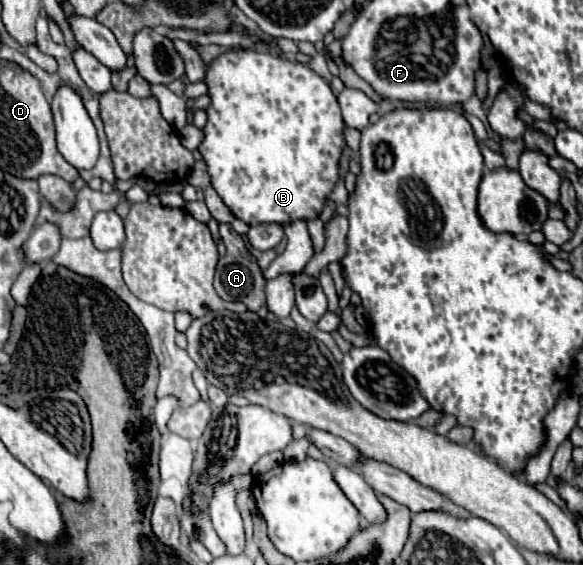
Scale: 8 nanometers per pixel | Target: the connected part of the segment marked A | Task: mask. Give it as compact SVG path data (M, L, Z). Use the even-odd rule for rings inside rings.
M220 223L220 237L226 245L226 255L218 261L218 267L216 267L216 277L214 277L216 293L226 301L238 299L248 309L258 311L264 305L264 283L266 283L266 279L262 277L262 271L256 265L256 259L248 253L248 249L244 247L242 237L232 229L232 225Z

